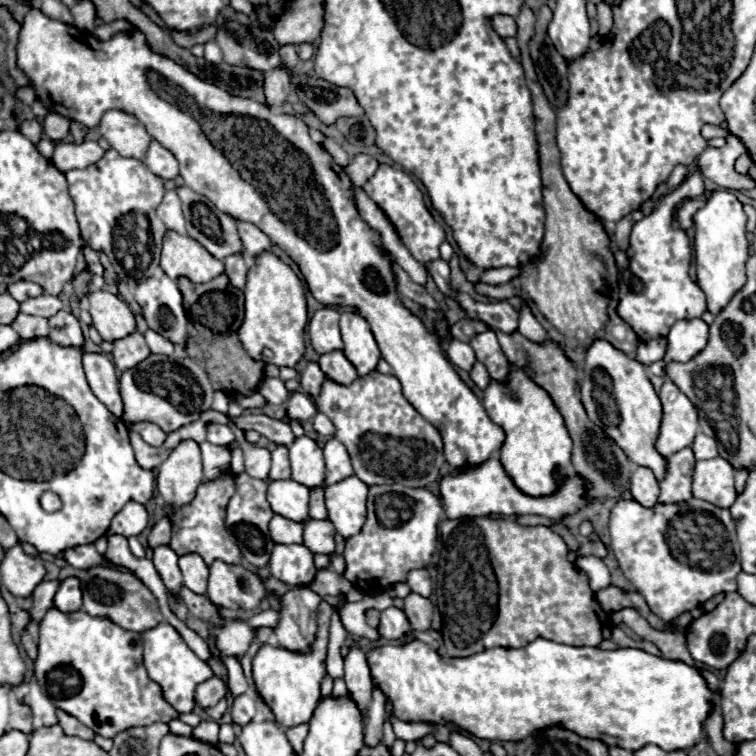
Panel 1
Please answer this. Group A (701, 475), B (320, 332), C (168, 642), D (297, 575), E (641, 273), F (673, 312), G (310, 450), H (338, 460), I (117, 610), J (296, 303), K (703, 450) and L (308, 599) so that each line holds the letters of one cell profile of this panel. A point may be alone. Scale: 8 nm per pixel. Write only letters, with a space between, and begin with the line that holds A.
A
B
C
D
E F
G
H
I
J
K
L

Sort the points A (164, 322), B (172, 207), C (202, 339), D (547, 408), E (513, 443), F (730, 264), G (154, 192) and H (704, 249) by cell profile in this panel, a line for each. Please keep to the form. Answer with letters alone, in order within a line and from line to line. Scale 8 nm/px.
A
B
C
D E
F H
G

